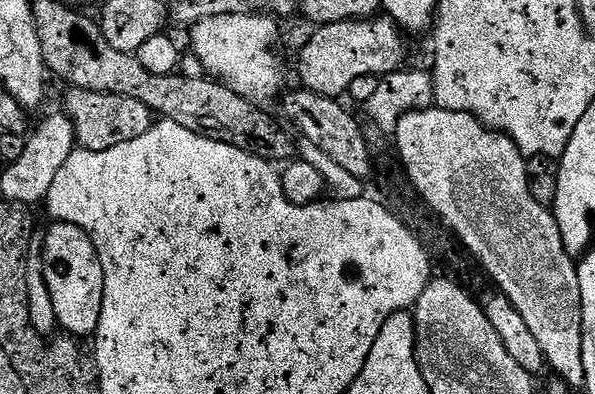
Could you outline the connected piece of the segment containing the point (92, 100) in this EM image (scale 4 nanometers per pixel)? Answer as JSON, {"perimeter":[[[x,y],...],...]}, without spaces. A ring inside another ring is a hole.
{"perimeter":[[[69,88],[64,97],[63,108],[68,118],[74,123],[76,143],[79,148],[90,151],[110,151],[110,147],[118,147],[122,143],[130,143],[130,139],[138,139],[138,135],[146,135],[154,124],[153,109],[138,99],[130,99],[130,95],[117,93],[91,93],[85,89]]]}

